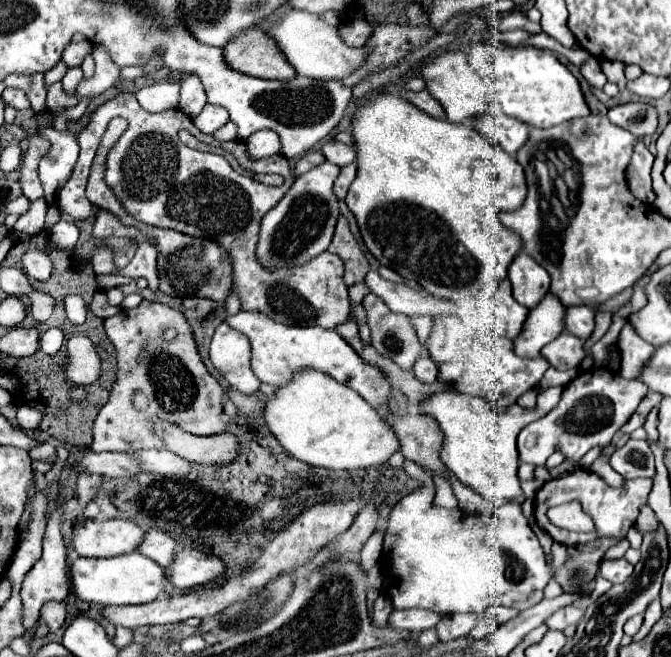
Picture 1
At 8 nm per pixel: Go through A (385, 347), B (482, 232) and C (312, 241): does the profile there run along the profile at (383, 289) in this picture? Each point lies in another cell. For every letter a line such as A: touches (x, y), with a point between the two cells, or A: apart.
A: touches (387, 306)
B: touches (428, 292)
C: apart

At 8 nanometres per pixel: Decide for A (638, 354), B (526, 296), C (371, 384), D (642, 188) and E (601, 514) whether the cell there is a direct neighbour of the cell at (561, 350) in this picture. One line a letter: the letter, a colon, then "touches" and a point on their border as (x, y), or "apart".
A: apart
B: apart
C: apart
D: apart
E: apart

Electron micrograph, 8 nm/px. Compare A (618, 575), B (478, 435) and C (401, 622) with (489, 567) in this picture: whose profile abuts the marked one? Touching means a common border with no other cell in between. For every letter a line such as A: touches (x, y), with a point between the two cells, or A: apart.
A: apart
B: touches (508, 501)
C: touches (420, 608)

